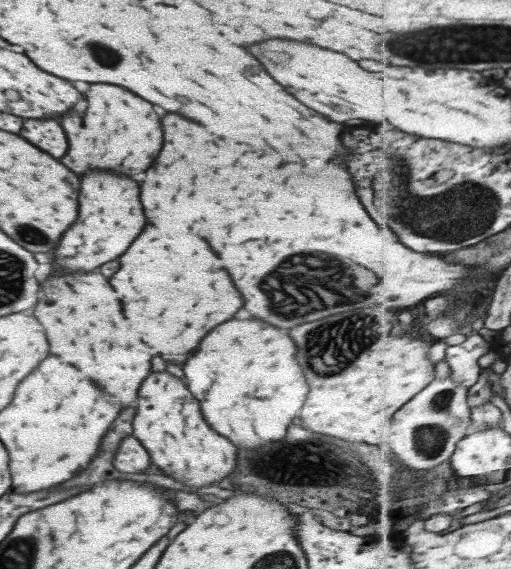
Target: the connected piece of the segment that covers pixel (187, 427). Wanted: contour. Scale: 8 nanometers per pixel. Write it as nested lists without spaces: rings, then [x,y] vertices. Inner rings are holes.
[[[153,371],[143,379],[135,401],[132,435],[119,442],[113,457],[115,469],[123,473],[139,473],[141,469],[144,472],[151,462],[165,475],[191,487],[207,487],[233,471],[236,447],[204,422],[199,402],[185,387],[177,377],[165,371]]]

